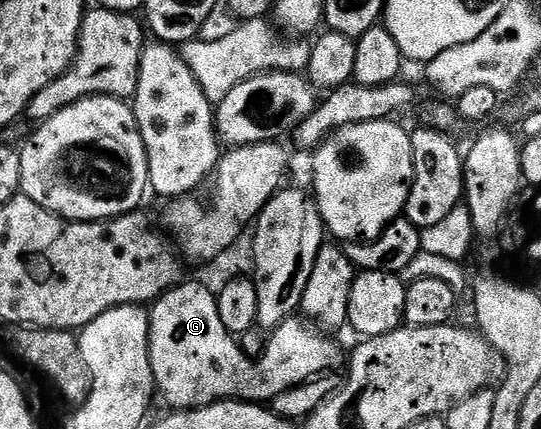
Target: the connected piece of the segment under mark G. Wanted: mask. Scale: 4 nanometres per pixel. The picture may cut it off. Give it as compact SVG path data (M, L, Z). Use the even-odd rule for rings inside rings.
M175 285L153 302L149 317L151 367L157 392L161 395L163 393L171 401L171 406L180 409L194 409L197 405L210 405L213 401L227 399L270 403L275 395L283 393L285 389L333 370L330 368L338 361L338 345L330 338L333 336L319 331L313 321L298 315L289 316L269 334L270 342L267 343L262 358L253 361L238 346L239 338L230 333L224 323L220 323L218 298L215 290L210 290L206 285Z

